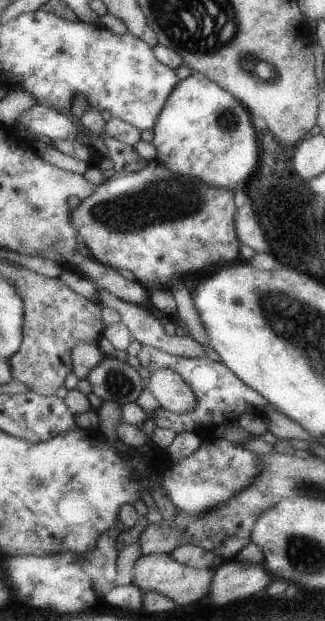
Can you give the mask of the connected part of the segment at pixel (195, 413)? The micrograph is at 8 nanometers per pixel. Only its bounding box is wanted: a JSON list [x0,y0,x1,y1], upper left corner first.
[136,346,276,434]

